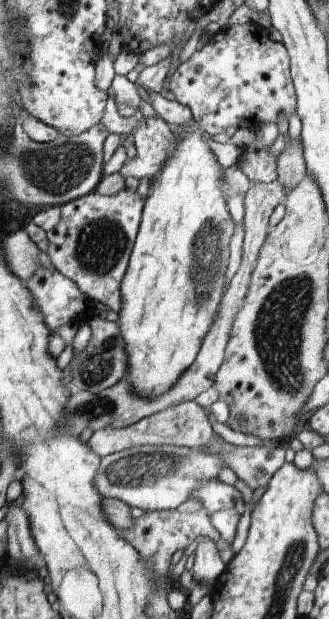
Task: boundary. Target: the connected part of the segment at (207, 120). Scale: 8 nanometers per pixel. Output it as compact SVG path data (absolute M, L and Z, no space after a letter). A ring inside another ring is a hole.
M254 22L216 28L213 40L176 68L168 88L176 96L176 101L190 108L194 120L208 134L221 134L234 126L238 129L249 129L254 135L258 135L260 126L268 122L276 123L280 112L285 112L287 120L297 112L288 52L282 43L272 41L268 36L268 30Z

